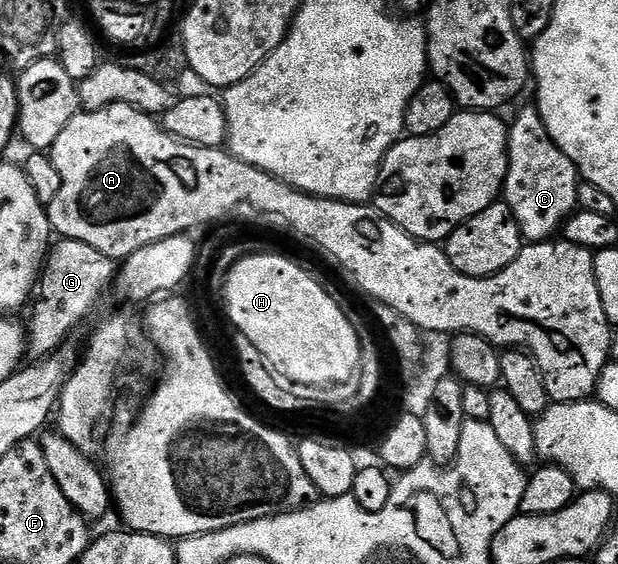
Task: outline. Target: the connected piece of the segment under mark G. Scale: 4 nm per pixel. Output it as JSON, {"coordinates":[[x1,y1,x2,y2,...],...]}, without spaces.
{"coordinates":[[61,238,51,244,48,258,38,280,34,299,36,308,32,320,26,323,26,351,32,357,47,357,53,351,65,346,68,331,72,331,92,311,100,299,104,286,113,282,118,270,117,264,107,259,98,249,77,239]]}

